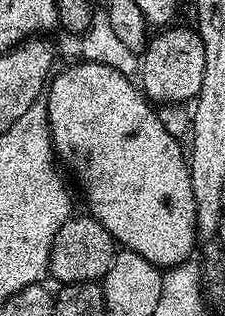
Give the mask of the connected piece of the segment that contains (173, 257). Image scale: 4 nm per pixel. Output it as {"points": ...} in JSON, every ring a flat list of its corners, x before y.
{"points":[[79,61,76,67,71,67,68,71,63,71,59,76,57,75,50,80,45,91,47,125,51,130,51,146,55,150,58,162,60,164,67,163,68,169,75,174,75,179,79,182,84,197,87,198,88,208,86,207,86,210,91,218,97,220,101,225,105,225,105,229,109,229,109,233,122,250,137,253,138,256,145,258,155,267,170,269,177,266,178,263,188,262,194,256,191,254,195,251,195,243,197,244,197,232,195,230,197,213,193,205,193,185,191,184,189,159,184,148,183,151,179,148,180,140,167,132,165,125,159,120,158,110,152,106,142,90,128,76,119,73,117,69,110,68,105,63]]}

